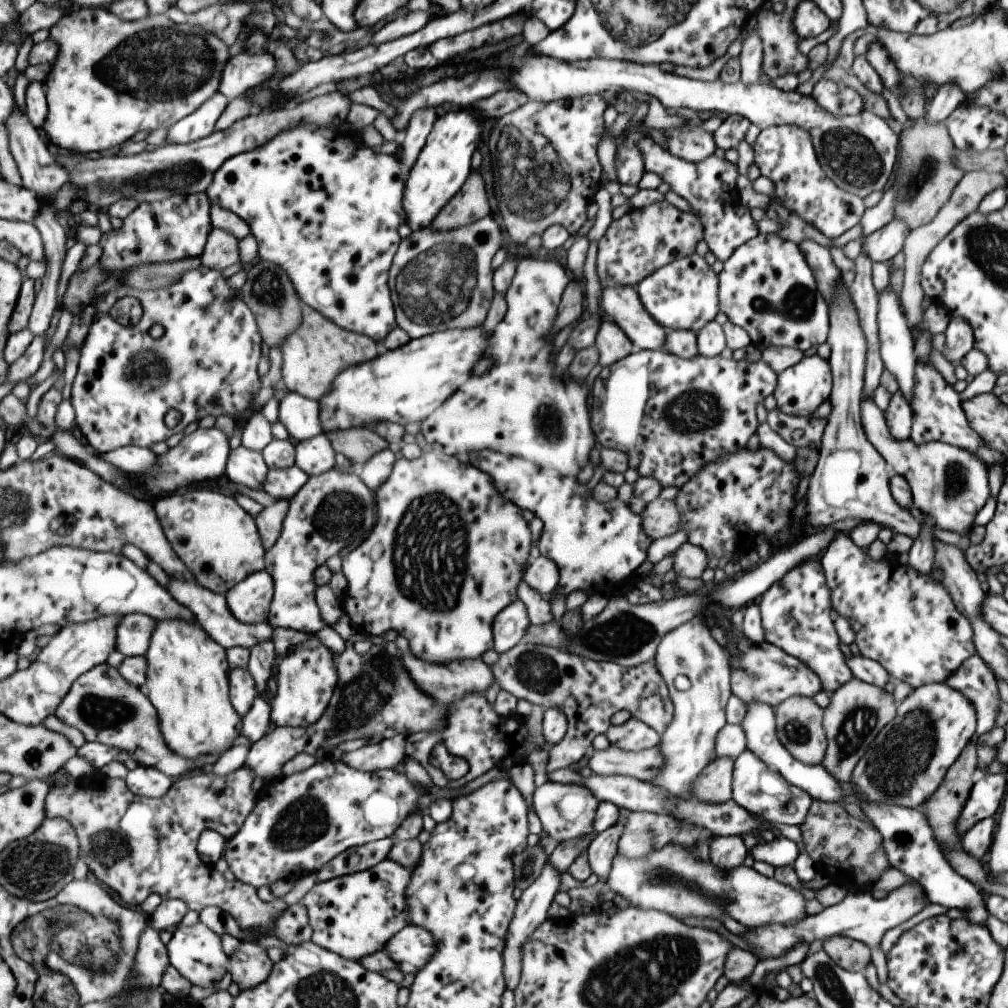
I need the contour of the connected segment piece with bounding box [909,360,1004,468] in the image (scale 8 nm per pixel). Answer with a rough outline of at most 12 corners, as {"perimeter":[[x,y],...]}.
{"perimeter":[[916,360],[909,439],[941,441],[976,454],[987,468],[988,447],[961,410],[960,394]]}

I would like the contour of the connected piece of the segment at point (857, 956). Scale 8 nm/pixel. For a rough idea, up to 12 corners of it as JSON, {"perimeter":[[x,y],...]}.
{"perimeter":[[849,937],[822,942],[827,956],[847,972],[863,972],[869,947]]}

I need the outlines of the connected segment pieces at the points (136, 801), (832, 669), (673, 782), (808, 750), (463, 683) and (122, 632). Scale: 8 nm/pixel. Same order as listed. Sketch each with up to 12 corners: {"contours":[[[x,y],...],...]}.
{"contours":[[[254,770],[175,780],[163,798],[98,772],[53,787],[89,871],[127,904],[151,894],[244,931],[290,907],[201,860],[240,832]],[[818,560],[757,599],[764,640],[798,658],[823,691],[851,677]],[[693,618],[653,660],[672,702],[649,781],[693,799],[730,692],[726,650]],[[790,696],[774,708],[778,741],[804,765],[826,749],[823,709]],[[401,658],[415,684],[443,705],[495,681],[481,658],[430,663]],[[143,613],[125,615],[116,650],[146,655],[159,623]]]}

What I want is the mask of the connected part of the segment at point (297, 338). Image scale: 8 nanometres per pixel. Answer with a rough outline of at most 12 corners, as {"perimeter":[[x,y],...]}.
{"perimeter":[[304,304],[280,346],[288,391],[319,402],[383,348]]}

